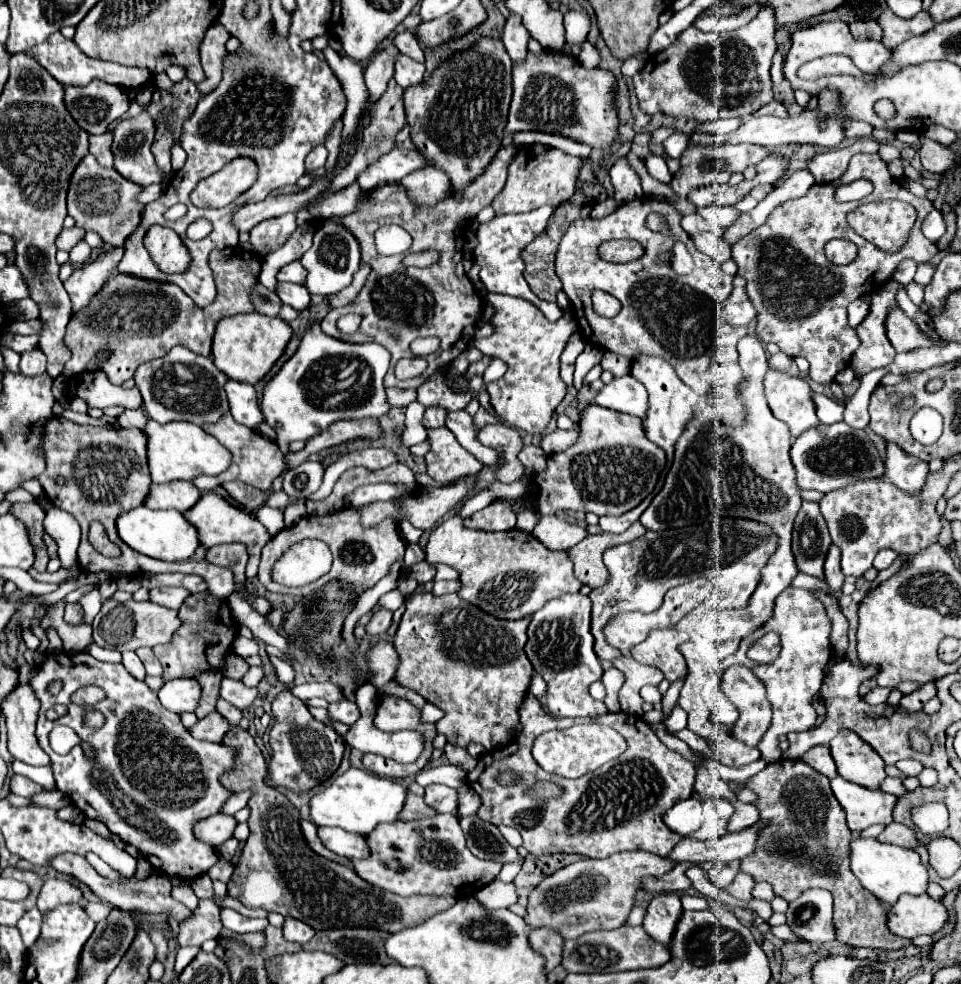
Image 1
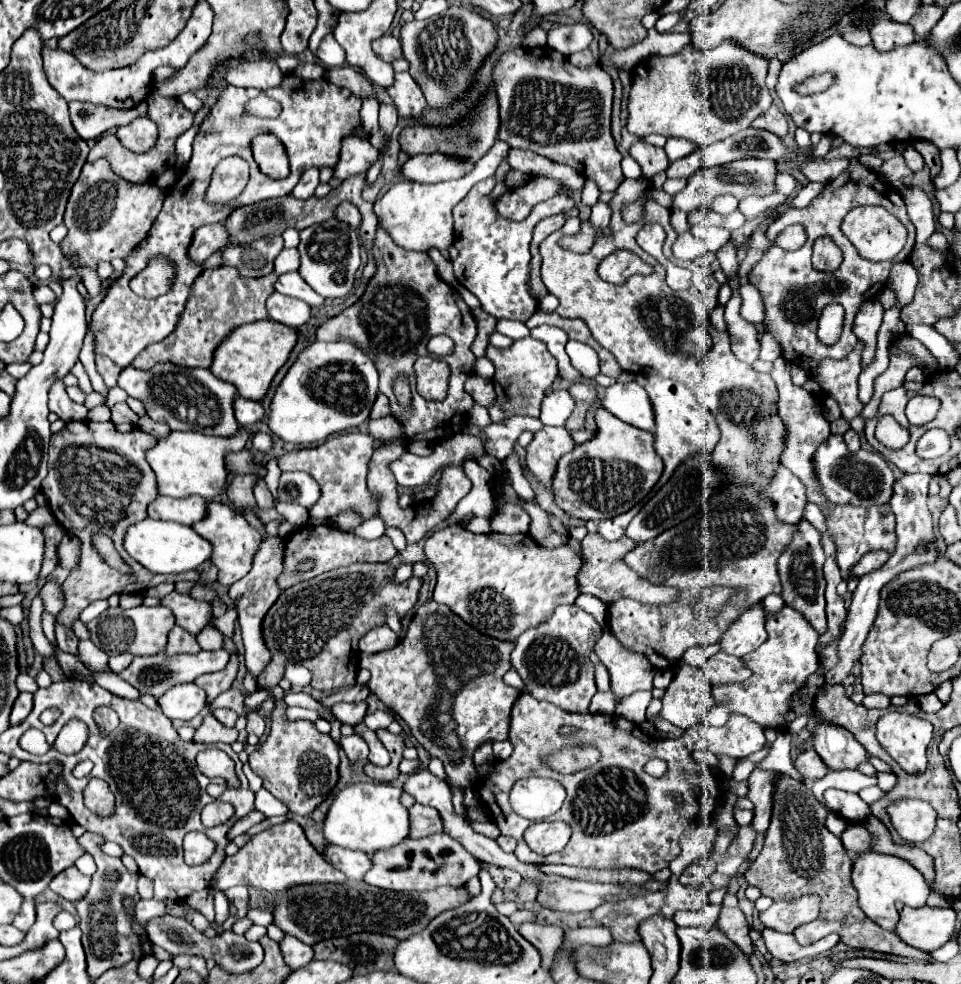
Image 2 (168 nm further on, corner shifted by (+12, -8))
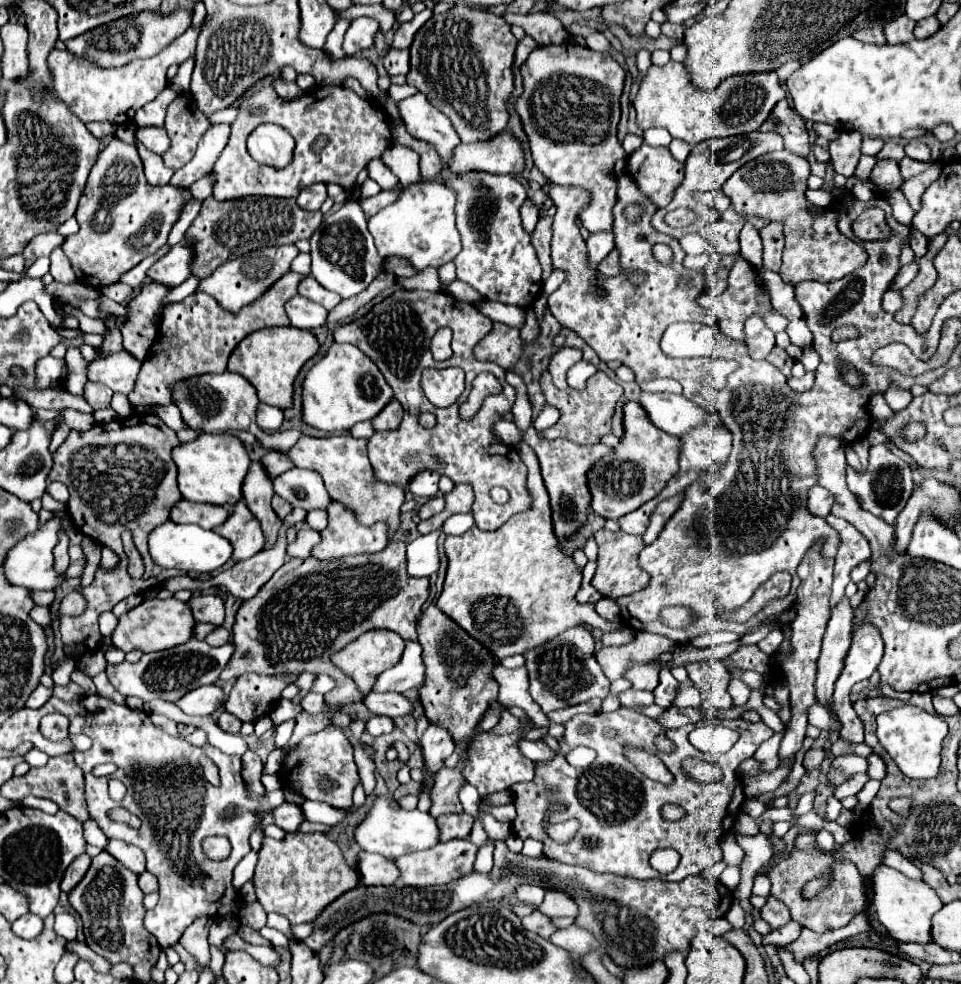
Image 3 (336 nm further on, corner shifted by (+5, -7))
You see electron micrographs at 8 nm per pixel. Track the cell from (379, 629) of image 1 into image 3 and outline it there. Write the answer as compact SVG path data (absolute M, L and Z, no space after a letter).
M373 629L373 631L367 631L363 637L351 641L347 647L339 649L339 653L331 655L331 661L333 661L345 675L349 675L349 677L357 683L359 691L361 691L363 697L365 697L365 695L371 693L371 689L373 689L377 677L379 677L385 669L389 669L389 667L393 667L393 665L399 663L401 655L403 655L403 649L405 649L405 641L401 639L401 635L397 635L397 633L393 633L393 631L385 631L385 629Z

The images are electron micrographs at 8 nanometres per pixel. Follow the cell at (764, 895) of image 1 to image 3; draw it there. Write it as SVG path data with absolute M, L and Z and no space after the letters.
M757 875L755 877L755 883L753 883L753 895L761 895L761 897L767 897L769 895L769 889L771 889L771 883L765 875Z

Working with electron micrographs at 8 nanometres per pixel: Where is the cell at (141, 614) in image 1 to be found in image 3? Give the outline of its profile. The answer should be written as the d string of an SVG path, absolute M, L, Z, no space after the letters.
M175 597L151 599L151 601L143 601L141 605L137 605L135 609L131 609L129 613L125 613L119 619L119 625L113 633L113 643L125 653L133 651L133 649L139 649L143 653L163 651L163 649L171 649L181 643L187 643L193 637L195 625L197 623L191 615L189 603L177 601Z

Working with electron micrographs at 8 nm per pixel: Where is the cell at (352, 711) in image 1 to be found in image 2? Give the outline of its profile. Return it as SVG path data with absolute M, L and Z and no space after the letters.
M338 702L336 706L332 706L332 714L348 726L356 726L358 722L362 722L364 714L366 714L366 702L358 702L358 704L346 704L346 702Z

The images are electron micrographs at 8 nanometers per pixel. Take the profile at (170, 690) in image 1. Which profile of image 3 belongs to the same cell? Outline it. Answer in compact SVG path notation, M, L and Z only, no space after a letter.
M203 685L191 693L187 693L183 699L177 701L177 707L181 707L187 715L213 715L221 703L223 703L225 695L221 691L221 687L217 685Z

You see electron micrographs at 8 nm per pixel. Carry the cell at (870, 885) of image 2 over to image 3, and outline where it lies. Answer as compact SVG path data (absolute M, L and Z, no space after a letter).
M879 865L875 869L871 905L877 921L899 943L931 943L931 917L943 907L937 893L925 881L909 879L887 865Z

